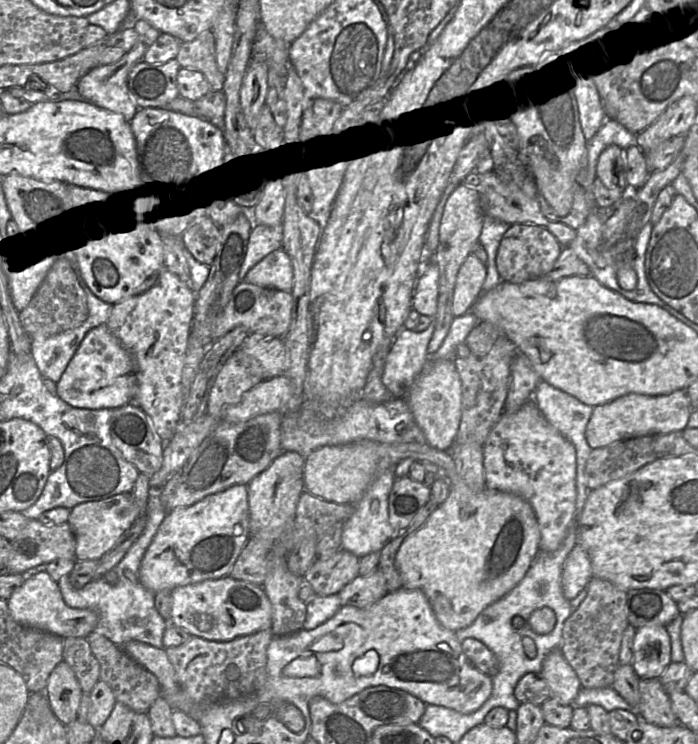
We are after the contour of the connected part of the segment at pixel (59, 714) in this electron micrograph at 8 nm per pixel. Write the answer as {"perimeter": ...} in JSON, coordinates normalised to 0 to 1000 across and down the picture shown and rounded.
{"perimeter":[[[89,887],[74,901],[63,931],[82,966],[93,976],[110,968],[117,937],[113,915],[96,890]]]}

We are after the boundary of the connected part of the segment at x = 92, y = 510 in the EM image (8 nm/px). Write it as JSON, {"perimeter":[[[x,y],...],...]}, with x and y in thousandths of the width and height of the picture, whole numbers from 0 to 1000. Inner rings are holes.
{"perimeter":[[[188,661],[172,663],[146,672],[107,679],[100,685],[97,703],[107,719],[109,754],[140,753],[145,750],[186,711],[203,690],[205,687],[196,679]]]}

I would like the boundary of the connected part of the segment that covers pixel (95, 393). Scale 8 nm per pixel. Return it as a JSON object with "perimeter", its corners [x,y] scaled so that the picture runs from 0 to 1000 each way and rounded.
{"perimeter":[[[149,434],[123,449],[82,513],[80,530],[110,548],[169,548],[192,539],[196,520],[195,488],[191,477]]]}

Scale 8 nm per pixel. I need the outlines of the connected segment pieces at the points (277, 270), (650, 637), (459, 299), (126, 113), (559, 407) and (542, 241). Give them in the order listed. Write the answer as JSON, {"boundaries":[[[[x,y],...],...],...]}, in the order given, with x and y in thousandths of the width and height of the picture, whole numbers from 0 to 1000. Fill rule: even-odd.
{"boundaries":[[[[405,332],[385,340],[361,359],[350,378],[374,386],[417,391],[421,366],[414,343]]],[[[954,841],[911,847],[905,895],[917,913],[946,911],[961,890],[961,859]]],[[[673,341],[660,356],[652,379],[648,417],[650,426],[672,419],[692,394],[698,360],[683,345]]],[[[203,26],[193,27],[191,39],[195,42],[198,52],[189,66],[181,70],[178,75],[163,86],[136,90],[120,101],[107,116],[119,134],[142,145],[173,153],[183,164],[191,160],[198,148],[198,142],[183,120],[183,99],[188,91],[203,81],[209,67],[225,54],[231,44]]],[[[775,512],[771,515],[765,535],[769,547],[774,550],[787,569],[797,575],[815,594],[821,597],[825,606],[825,684],[827,694],[835,684],[844,657],[840,652],[838,628],[845,612],[847,602],[840,591],[840,573],[848,558],[850,547],[831,540],[824,534]]],[[[735,301],[722,313],[711,343],[712,364],[721,378],[746,380],[787,366],[807,332],[779,305],[766,301]]]]}

